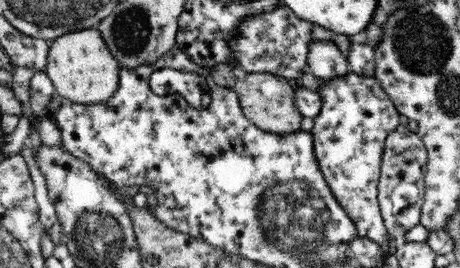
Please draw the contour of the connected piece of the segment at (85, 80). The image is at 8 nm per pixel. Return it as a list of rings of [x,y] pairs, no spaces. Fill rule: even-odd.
[[[96,27],[60,35],[51,40],[45,73],[65,101],[92,106],[108,102],[119,87],[121,65],[110,53]]]

